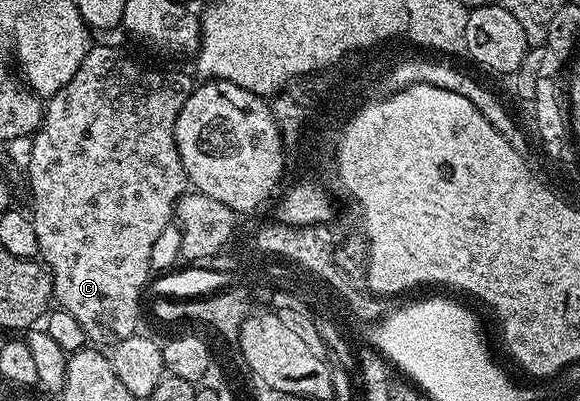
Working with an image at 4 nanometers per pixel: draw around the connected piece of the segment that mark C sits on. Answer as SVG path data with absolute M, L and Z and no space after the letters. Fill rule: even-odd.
M96 43L85 54L81 66L77 66L77 74L57 94L46 101L43 120L39 123L38 132L30 137L31 153L27 156L27 176L31 179L31 212L29 219L33 222L37 234L39 256L45 268L51 274L54 303L63 308L77 322L81 322L81 330L85 330L88 341L95 346L120 344L125 338L136 335L139 324L139 299L143 296L143 287L147 284L147 275L152 275L151 255L161 230L171 223L171 215L175 212L175 203L184 199L183 191L189 188L187 171L181 162L181 154L177 150L175 127L181 114L181 106L191 97L193 83L183 72L162 72L159 68L146 68L138 64L131 56L126 56L119 48L111 44Z

